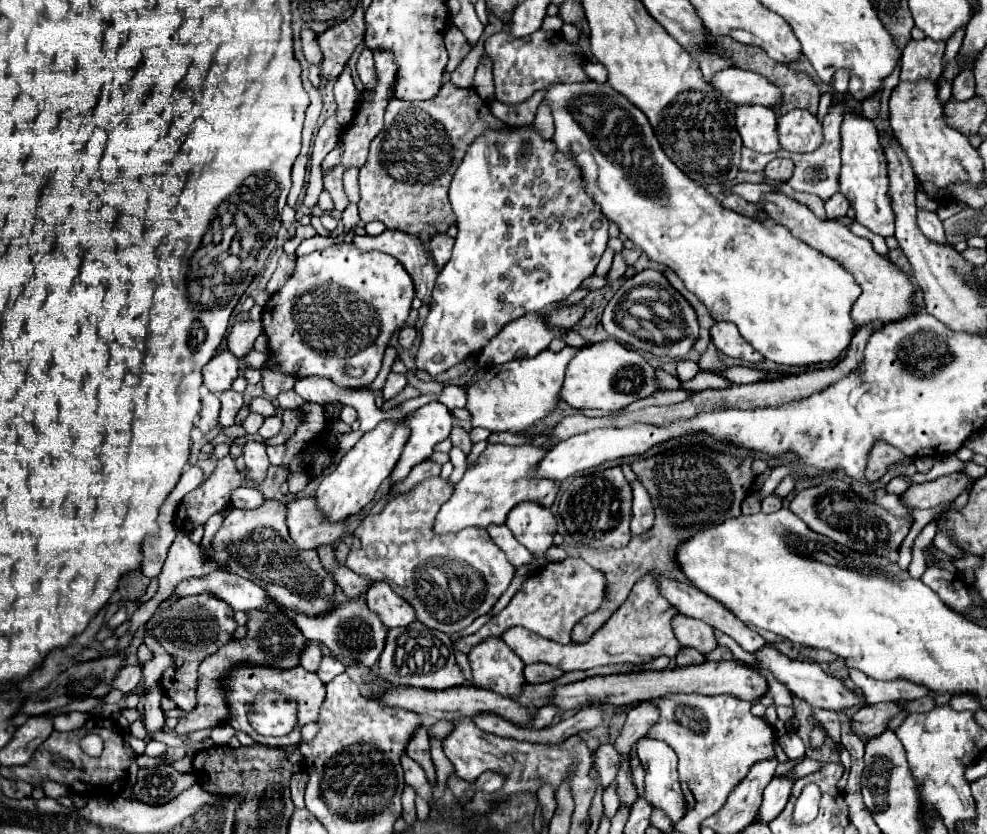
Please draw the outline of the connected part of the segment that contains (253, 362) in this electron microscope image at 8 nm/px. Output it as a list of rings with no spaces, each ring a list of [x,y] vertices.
[[[254,348],[244,356],[244,366],[246,366],[246,368],[256,368],[256,370],[260,370],[260,368],[264,366],[264,362],[266,362],[266,354],[264,354],[264,352],[258,352],[258,350],[254,350]]]

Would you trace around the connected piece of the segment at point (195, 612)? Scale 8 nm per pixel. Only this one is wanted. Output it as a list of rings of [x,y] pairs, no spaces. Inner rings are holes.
[[[198,594],[198,596],[186,596],[178,598],[170,608],[166,608],[158,624],[154,626],[152,634],[162,644],[162,648],[172,656],[172,666],[168,666],[160,678],[160,686],[168,698],[176,702],[176,706],[184,712],[190,712],[196,708],[196,688],[198,688],[198,666],[200,662],[222,648],[226,642],[234,638],[236,630],[234,612],[228,604],[222,600],[210,596],[210,594]]]

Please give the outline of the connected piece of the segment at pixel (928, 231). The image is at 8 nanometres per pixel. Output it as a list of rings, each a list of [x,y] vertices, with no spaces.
[[[918,208],[918,228],[934,242],[946,244],[946,236],[944,236],[944,228],[942,222],[938,218],[936,212],[928,212],[924,208]]]

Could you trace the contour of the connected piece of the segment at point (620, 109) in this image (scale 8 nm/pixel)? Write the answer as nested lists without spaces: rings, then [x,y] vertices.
[[[608,82],[552,84],[544,102],[548,102],[554,112],[556,134],[552,140],[556,148],[574,156],[576,164],[582,168],[586,192],[600,204],[604,216],[618,224],[620,232],[646,252],[650,260],[664,262],[672,268],[682,278],[684,286],[704,302],[716,322],[734,322],[752,348],[782,366],[832,362],[848,348],[856,332],[850,308],[860,296],[860,286],[854,276],[844,272],[842,264],[794,238],[784,226],[764,224],[722,208],[712,194],[696,186],[668,160],[644,112],[630,104],[626,96],[614,92]]]

